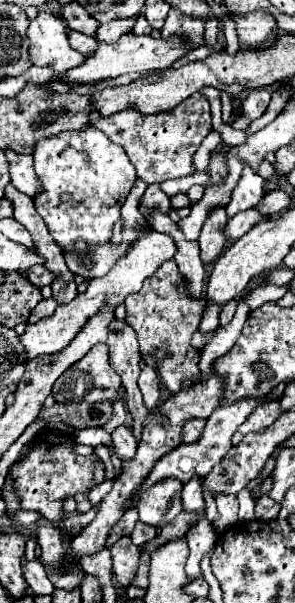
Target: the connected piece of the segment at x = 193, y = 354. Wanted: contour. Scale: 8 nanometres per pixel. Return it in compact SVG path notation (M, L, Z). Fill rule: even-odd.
M174 259L162 263L158 271L148 277L138 293L132 293L124 301L126 305L126 321L138 335L141 354L154 355L158 361L158 373L162 383L168 391L178 393L182 389L192 387L194 377L198 377L198 359L200 351L190 345L192 335L198 331L202 313L204 313L204 299L190 299L186 281L178 271Z

